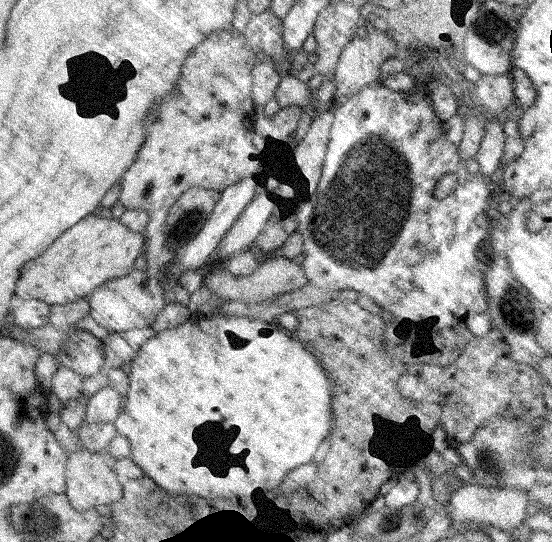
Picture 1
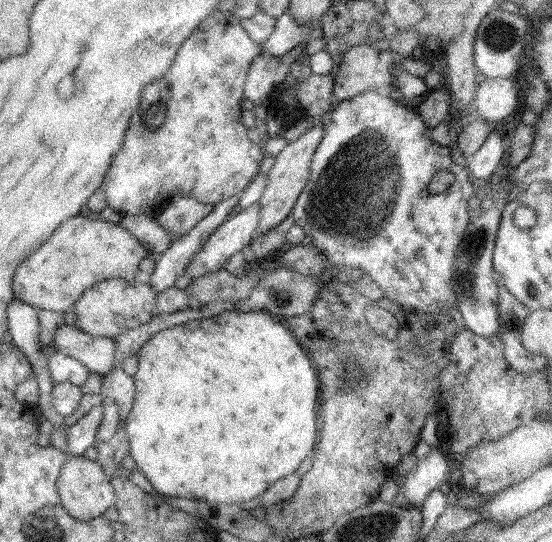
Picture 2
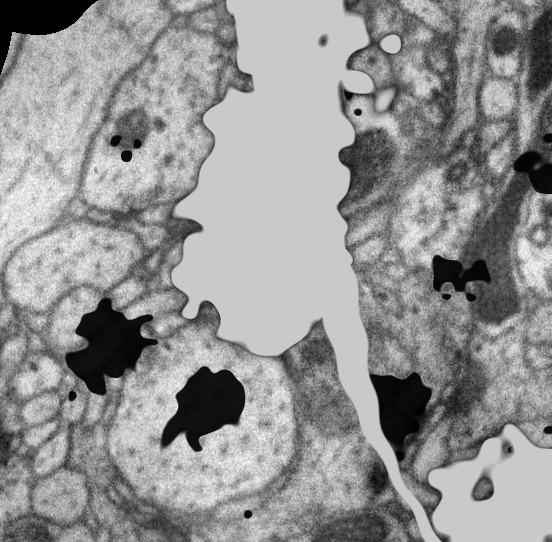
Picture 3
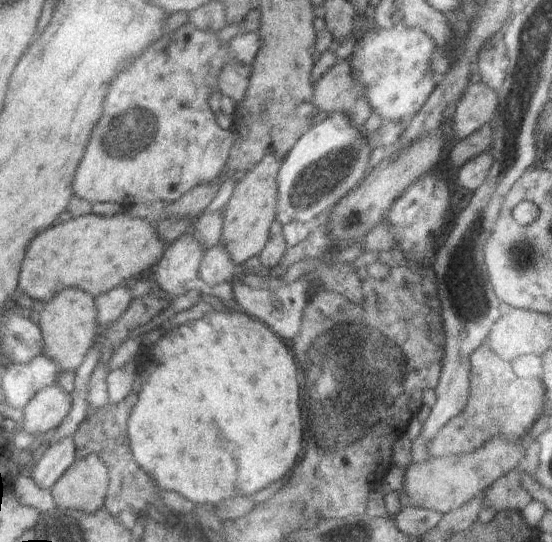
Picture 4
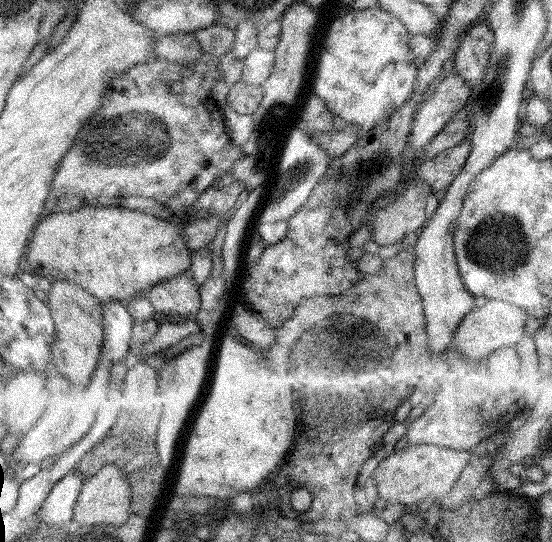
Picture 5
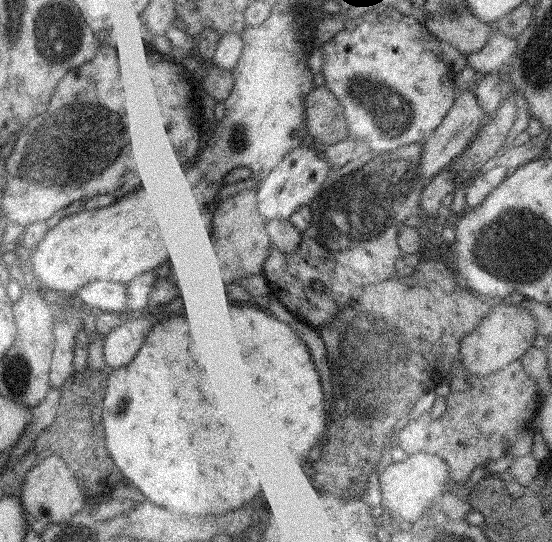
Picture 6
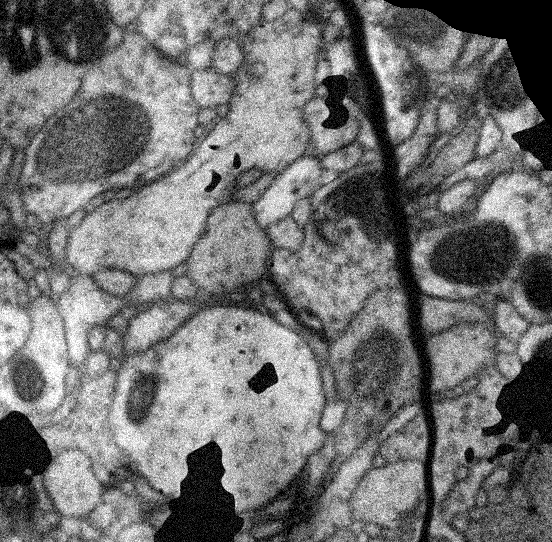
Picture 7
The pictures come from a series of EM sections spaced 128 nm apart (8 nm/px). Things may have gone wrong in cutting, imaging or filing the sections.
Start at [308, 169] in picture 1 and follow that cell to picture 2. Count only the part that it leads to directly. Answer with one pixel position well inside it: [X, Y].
[287, 180]

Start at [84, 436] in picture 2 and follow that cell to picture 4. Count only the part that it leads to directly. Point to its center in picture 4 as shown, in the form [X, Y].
[60, 455]

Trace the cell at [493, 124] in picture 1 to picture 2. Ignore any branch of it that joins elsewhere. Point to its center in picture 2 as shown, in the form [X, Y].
[485, 162]

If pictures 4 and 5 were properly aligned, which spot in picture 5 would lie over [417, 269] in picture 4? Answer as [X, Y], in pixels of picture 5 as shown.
[400, 264]

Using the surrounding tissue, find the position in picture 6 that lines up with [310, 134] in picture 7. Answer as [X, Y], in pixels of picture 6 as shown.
[297, 134]

